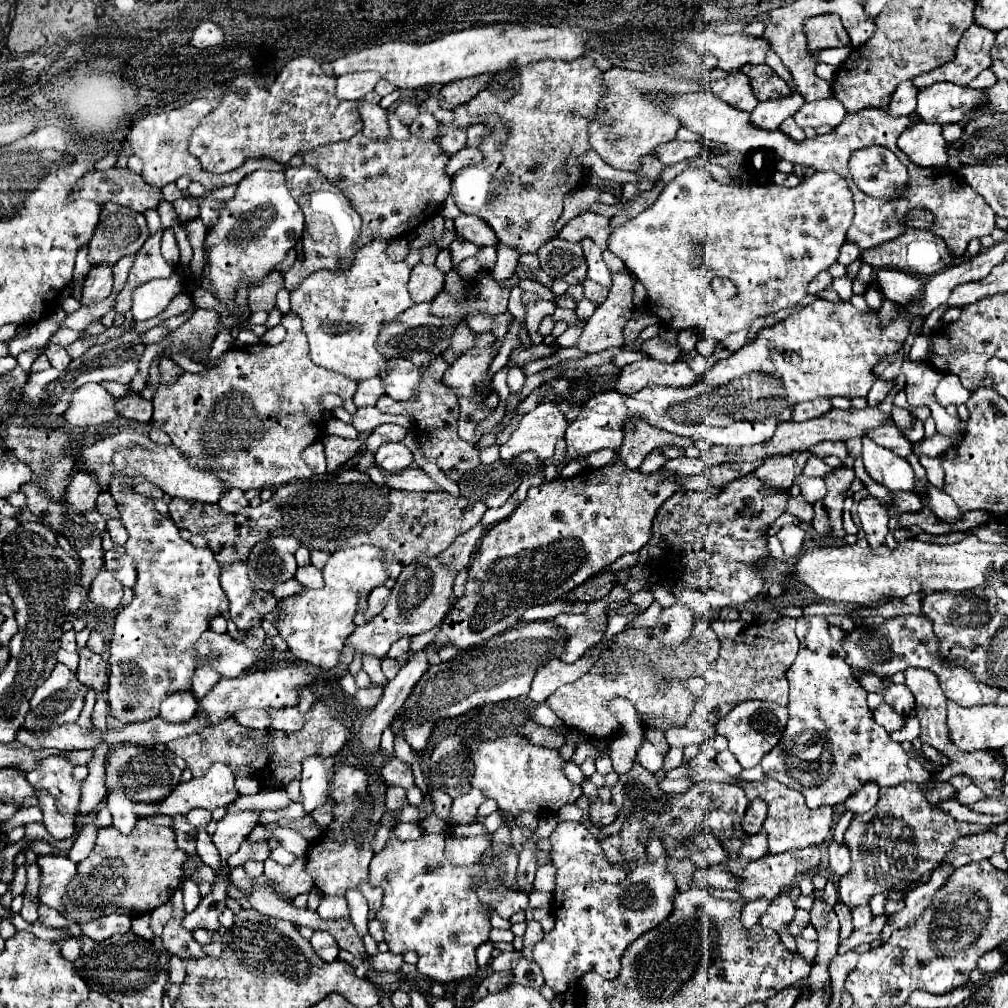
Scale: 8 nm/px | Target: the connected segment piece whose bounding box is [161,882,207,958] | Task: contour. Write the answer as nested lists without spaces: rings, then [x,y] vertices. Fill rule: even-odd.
[[[183,882],[179,884],[179,890],[173,894],[171,902],[175,906],[175,916],[173,920],[167,924],[167,928],[163,930],[161,934],[161,940],[163,940],[163,946],[175,954],[175,956],[181,956],[181,958],[205,958],[205,950],[199,942],[195,942],[195,938],[181,928],[181,918],[185,916],[185,910],[183,910],[183,892],[181,892],[181,886]]]

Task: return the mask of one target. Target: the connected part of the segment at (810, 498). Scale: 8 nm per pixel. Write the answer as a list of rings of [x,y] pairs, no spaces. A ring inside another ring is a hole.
[[[799,474],[795,478],[795,484],[799,484],[801,488],[801,496],[805,498],[805,502],[809,506],[813,506],[815,502],[823,500],[825,492],[827,492],[827,486],[825,486],[825,480],[823,478],[811,478],[811,476],[805,476],[805,474]]]

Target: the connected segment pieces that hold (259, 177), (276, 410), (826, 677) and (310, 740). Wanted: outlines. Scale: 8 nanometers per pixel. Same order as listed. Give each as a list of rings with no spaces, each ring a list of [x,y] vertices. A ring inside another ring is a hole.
[[[255,170],[239,182],[235,196],[227,202],[227,208],[223,208],[223,212],[221,212],[219,224],[207,232],[207,238],[205,238],[205,250],[207,250],[205,276],[213,280],[213,288],[223,298],[233,298],[237,284],[243,278],[249,284],[255,284],[275,264],[279,264],[279,260],[283,260],[283,256],[301,238],[301,232],[303,232],[303,212],[285,186],[285,174],[283,172],[269,172],[269,170]]]
[[[293,312],[285,314],[281,324],[285,326],[287,336],[275,346],[261,342],[245,348],[229,348],[205,372],[183,372],[175,378],[175,382],[165,382],[163,376],[159,376],[159,384],[155,386],[153,426],[167,432],[171,442],[191,456],[191,464],[199,468],[215,468],[223,480],[231,480],[231,484],[239,490],[279,488],[289,482],[311,480],[317,476],[315,470],[305,464],[301,454],[307,446],[321,438],[325,428],[319,398],[325,394],[353,398],[357,388],[357,382],[347,380],[347,376],[311,362],[301,320]]]
[[[803,616],[797,620],[797,638],[801,642],[799,654],[791,668],[787,670],[789,680],[789,722],[779,744],[761,760],[763,774],[775,778],[787,788],[801,792],[809,808],[819,808],[823,804],[835,806],[845,802],[867,782],[879,784],[879,788],[891,788],[901,782],[925,782],[931,778],[929,771],[917,760],[913,760],[901,744],[893,742],[889,732],[881,728],[867,706],[867,692],[855,680],[851,666],[845,662],[845,650],[840,642],[831,638],[829,622],[825,616]]]
[[[323,702],[315,704],[305,714],[305,726],[297,734],[285,734],[277,730],[249,730],[239,726],[233,718],[225,718],[219,724],[211,724],[197,734],[177,738],[167,744],[167,748],[187,762],[193,776],[203,776],[207,768],[215,762],[223,762],[239,774],[253,776],[263,788],[285,788],[291,780],[301,776],[301,764],[311,756],[337,756],[347,740],[347,726],[337,718],[337,714]]]

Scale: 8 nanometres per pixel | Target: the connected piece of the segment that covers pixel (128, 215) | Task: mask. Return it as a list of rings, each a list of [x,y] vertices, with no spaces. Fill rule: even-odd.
[[[107,202],[101,210],[95,236],[89,242],[89,260],[99,264],[103,250],[115,252],[117,258],[137,252],[147,240],[147,222],[143,214],[131,212],[115,202]]]

